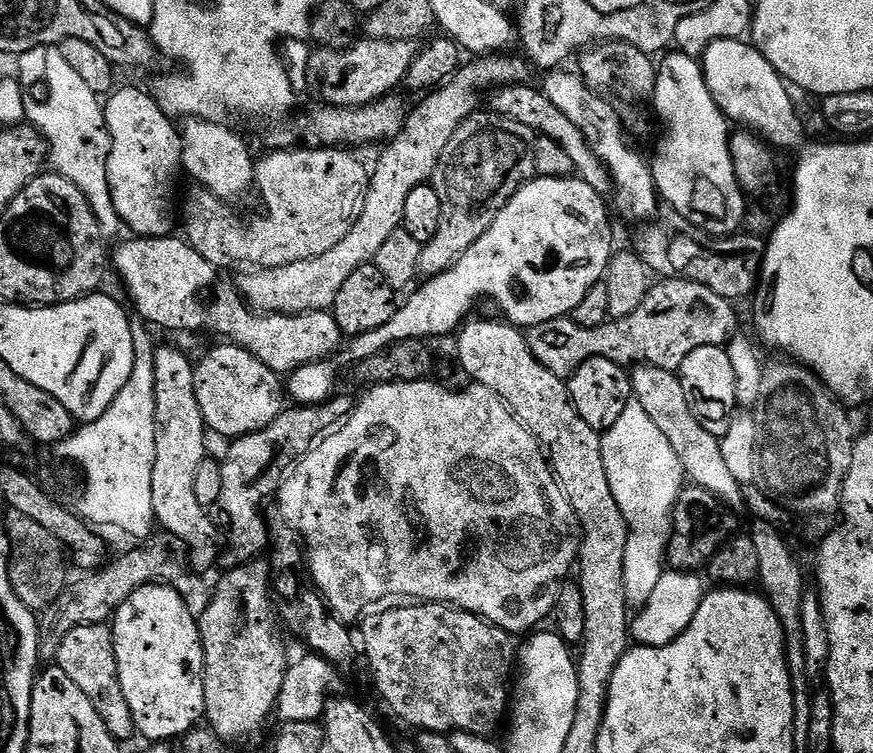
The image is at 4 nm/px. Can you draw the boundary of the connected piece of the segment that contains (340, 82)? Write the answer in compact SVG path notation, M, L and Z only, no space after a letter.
M360 38L351 48L321 48L308 60L308 76L320 87L325 105L333 108L360 108L383 96L395 93L404 82L410 62L414 62L418 48L411 40L374 40Z

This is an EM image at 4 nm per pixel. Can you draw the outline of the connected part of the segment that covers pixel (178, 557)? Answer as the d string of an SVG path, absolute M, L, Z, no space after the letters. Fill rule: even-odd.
M156 534L143 541L139 546L132 546L129 552L121 554L117 560L109 559L99 570L89 571L77 584L69 583L62 595L45 608L39 617L40 659L52 662L56 651L62 646L62 638L83 624L102 624L113 615L115 609L147 584L169 584L172 588L183 589L190 577L190 565L184 543L171 534Z

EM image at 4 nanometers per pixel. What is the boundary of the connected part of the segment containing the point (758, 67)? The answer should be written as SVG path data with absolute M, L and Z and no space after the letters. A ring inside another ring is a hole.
M743 39L715 41L703 52L702 67L714 102L718 102L733 125L755 132L776 150L796 148L803 142L806 128L794 115L789 85L751 43Z

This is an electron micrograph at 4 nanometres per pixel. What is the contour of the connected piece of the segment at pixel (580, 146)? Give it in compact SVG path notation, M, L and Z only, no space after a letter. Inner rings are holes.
M521 82L501 87L495 93L497 96L492 100L491 111L495 115L505 116L526 126L529 133L554 138L554 142L558 142L558 146L562 146L562 150L566 150L570 162L574 162L575 175L579 179L587 182L598 193L608 194L608 191L611 193L614 188L612 176L608 172L607 166L598 158L598 154L594 154L594 150L590 150L590 146L582 132L578 130L578 126L574 126L574 122L570 122L570 118L566 118L566 114L562 114L562 110L558 110L558 106L554 106L554 102L550 102L550 98L546 98L539 87L527 88L526 85L527 83Z

